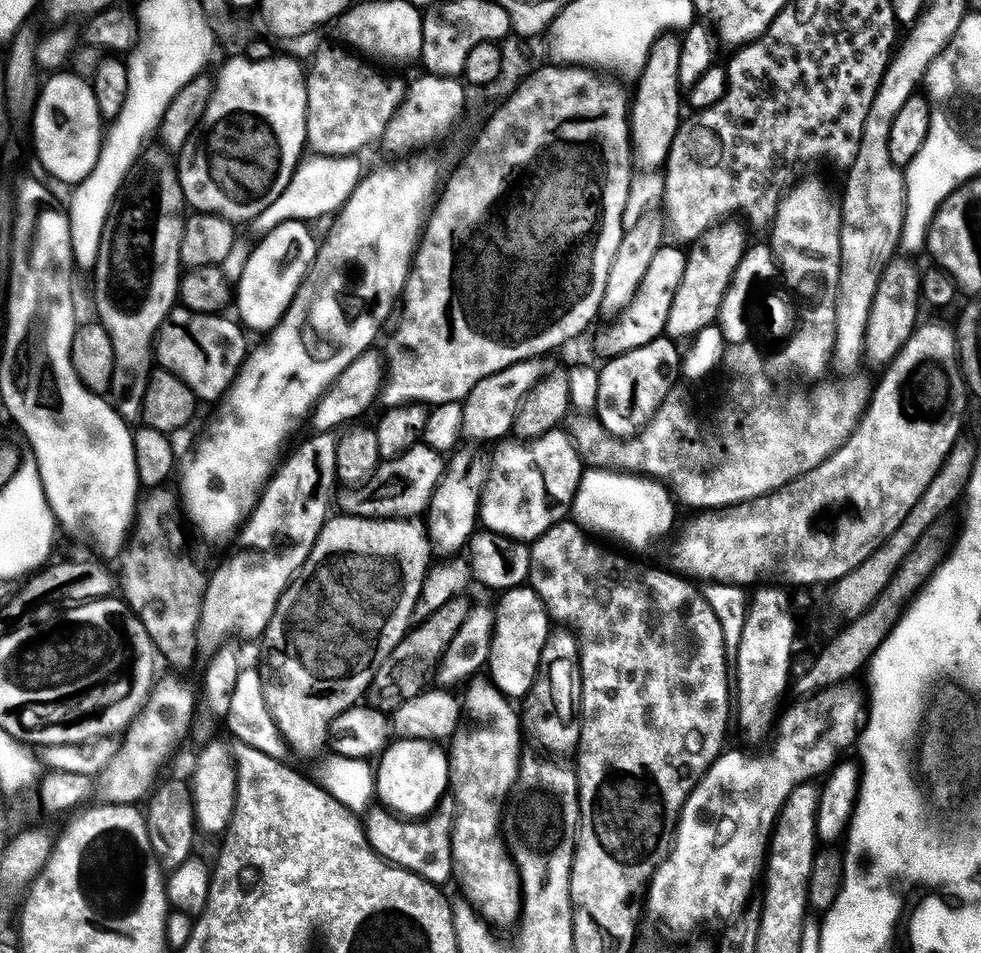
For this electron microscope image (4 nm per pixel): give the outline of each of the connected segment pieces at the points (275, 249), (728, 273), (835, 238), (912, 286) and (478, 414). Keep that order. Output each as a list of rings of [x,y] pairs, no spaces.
[[[288,220],[280,223],[268,235],[259,241],[257,248],[253,250],[252,257],[244,264],[244,273],[240,276],[240,289],[235,289],[234,304],[240,307],[238,320],[245,329],[253,328],[256,332],[271,333],[272,329],[278,327],[284,321],[285,314],[290,310],[302,282],[308,277],[308,273],[313,271],[318,260],[318,240],[312,237],[312,232],[307,223],[303,220]]]
[[[728,222],[719,228],[711,228],[701,240],[691,245],[687,253],[686,274],[682,274],[682,286],[678,286],[678,294],[674,294],[674,306],[670,306],[670,316],[668,318],[667,335],[677,342],[687,341],[699,334],[704,328],[715,325],[720,318],[720,306],[724,301],[726,290],[738,270],[738,266],[744,261],[748,242],[744,238],[743,232],[735,223]]]
[[[804,182],[800,186],[795,185],[784,197],[779,206],[779,212],[773,220],[770,233],[771,243],[780,250],[790,249],[798,253],[813,254],[830,262],[830,258],[841,258],[841,230],[843,228],[839,209],[830,202],[825,188],[816,182]]]
[[[897,258],[892,260],[882,274],[882,282],[878,282],[878,294],[874,294],[874,306],[870,310],[870,322],[866,326],[866,346],[864,355],[867,363],[876,368],[884,368],[896,360],[896,355],[916,335],[916,329],[921,323],[920,306],[921,269],[916,269],[908,260]]]
[[[525,358],[478,382],[478,386],[474,386],[474,390],[462,404],[464,407],[463,435],[467,438],[469,436],[472,440],[503,441],[503,436],[512,432],[522,402],[528,397],[530,390],[538,386],[538,382],[547,375],[547,372],[548,368],[542,361]]]

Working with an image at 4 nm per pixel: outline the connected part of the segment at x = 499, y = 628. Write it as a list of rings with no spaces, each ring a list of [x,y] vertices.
[[[531,586],[513,588],[503,598],[505,600],[498,604],[495,636],[487,667],[494,675],[505,680],[505,684],[502,684],[505,693],[527,694],[540,673],[542,652],[547,646],[554,624],[548,615],[547,606]]]

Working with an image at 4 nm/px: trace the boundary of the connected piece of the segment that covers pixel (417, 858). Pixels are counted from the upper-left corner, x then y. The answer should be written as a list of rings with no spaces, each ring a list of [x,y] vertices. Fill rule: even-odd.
[[[455,799],[441,800],[440,807],[427,818],[405,818],[383,806],[373,807],[366,818],[369,846],[389,864],[405,868],[437,886],[444,886],[451,878],[456,868],[452,849],[452,835],[456,826]]]

